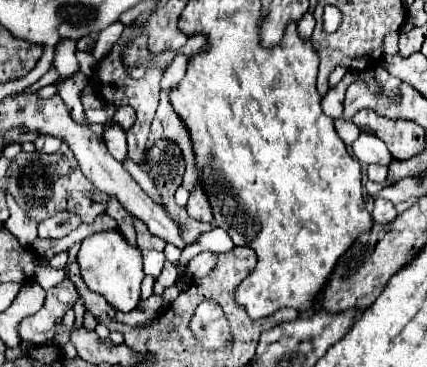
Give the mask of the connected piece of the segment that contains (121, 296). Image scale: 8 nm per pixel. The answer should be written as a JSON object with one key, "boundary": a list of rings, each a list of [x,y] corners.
{"boundary":[[[110,229],[86,237],[78,251],[78,265],[80,265],[80,277],[86,283],[86,287],[94,293],[104,295],[114,311],[128,313],[136,309],[140,299],[140,283],[144,279],[142,253],[140,249],[130,247],[118,231]]]}

